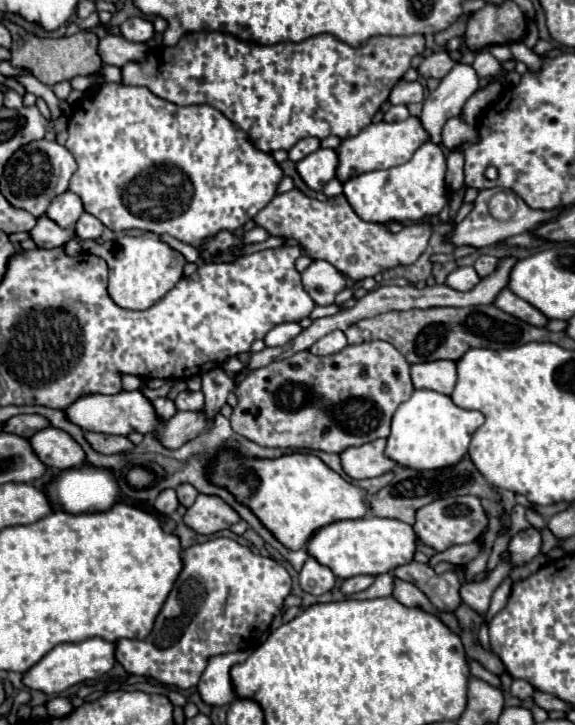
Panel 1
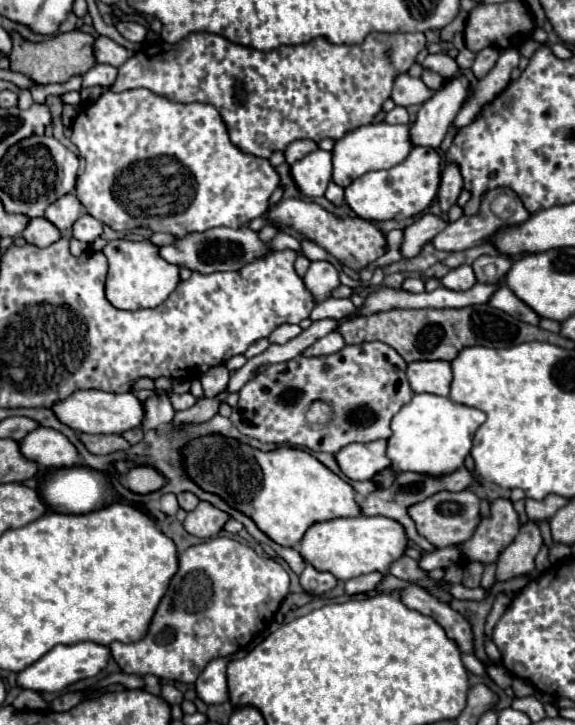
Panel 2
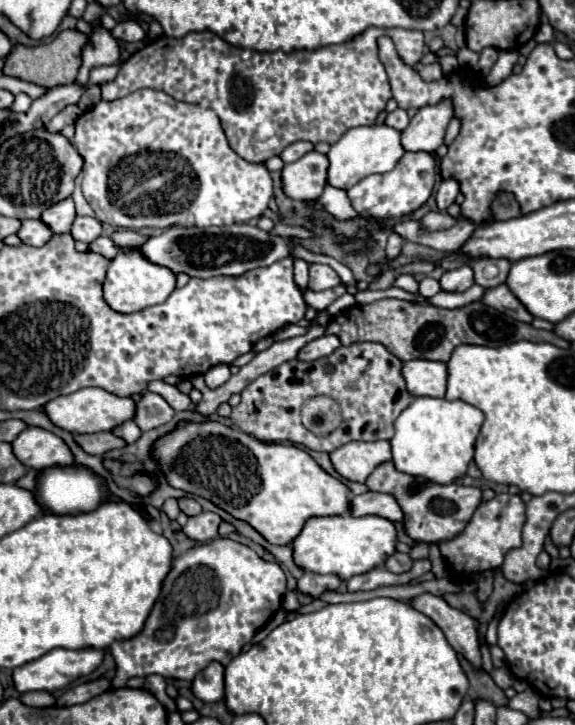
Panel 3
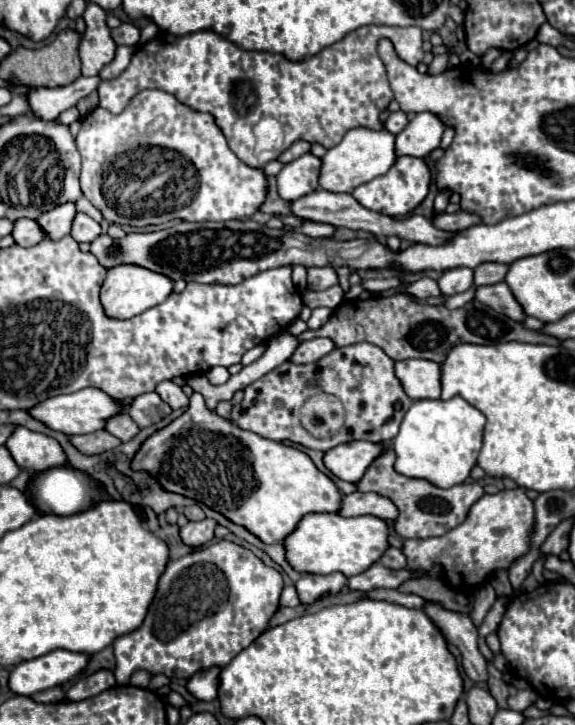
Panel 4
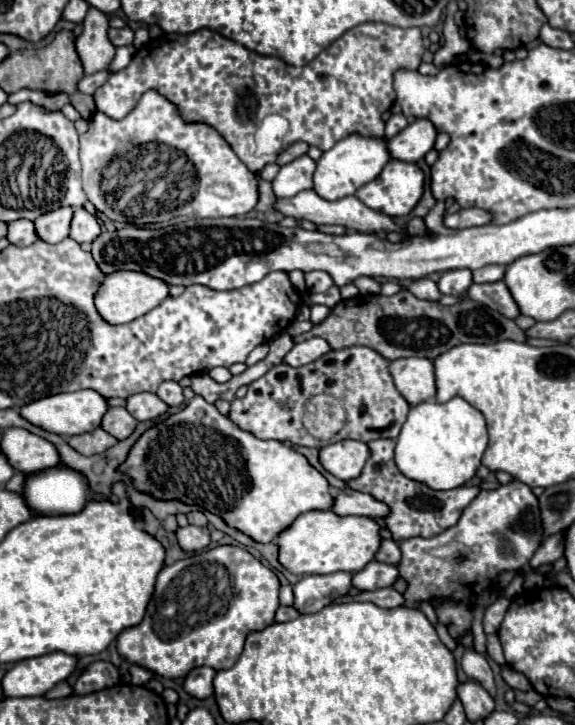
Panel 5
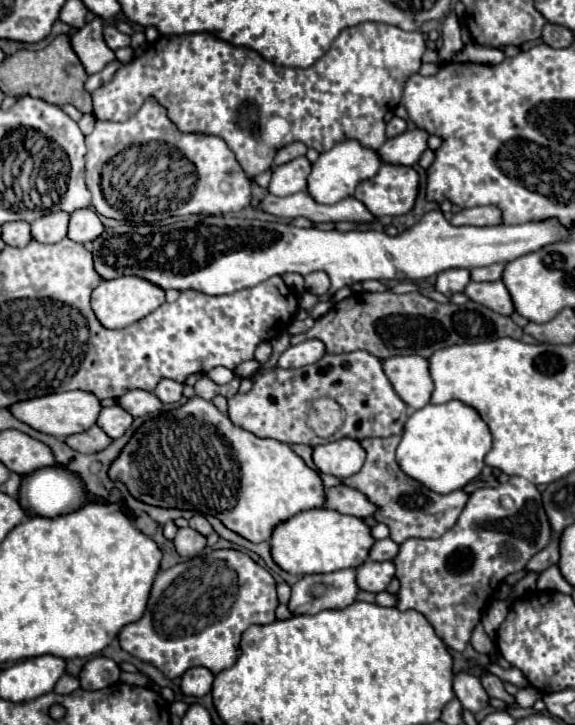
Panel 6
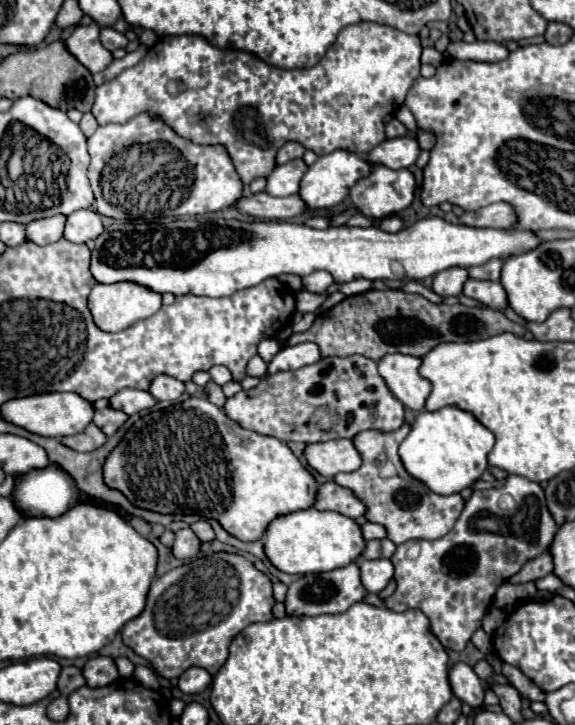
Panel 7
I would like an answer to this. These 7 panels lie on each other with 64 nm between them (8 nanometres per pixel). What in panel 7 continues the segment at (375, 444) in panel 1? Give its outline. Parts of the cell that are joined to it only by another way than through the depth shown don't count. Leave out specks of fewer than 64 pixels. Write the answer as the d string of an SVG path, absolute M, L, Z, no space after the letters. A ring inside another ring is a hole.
M328 440L306 446L308 464L326 478L334 478L340 472L354 472L360 468L362 458L352 440Z

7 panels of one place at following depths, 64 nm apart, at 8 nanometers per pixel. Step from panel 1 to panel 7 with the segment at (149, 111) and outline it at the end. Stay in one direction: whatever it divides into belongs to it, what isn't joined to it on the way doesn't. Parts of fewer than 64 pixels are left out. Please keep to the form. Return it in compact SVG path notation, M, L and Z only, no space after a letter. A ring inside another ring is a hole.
M142 112L128 120L126 124L106 124L98 126L98 130L88 138L90 166L88 180L96 198L96 212L102 216L118 218L118 220L156 220L162 216L194 216L216 212L224 208L236 206L236 202L244 196L244 184L236 174L236 168L220 144L192 144L192 140L184 140L178 136L168 124L160 120L160 116L152 116Z

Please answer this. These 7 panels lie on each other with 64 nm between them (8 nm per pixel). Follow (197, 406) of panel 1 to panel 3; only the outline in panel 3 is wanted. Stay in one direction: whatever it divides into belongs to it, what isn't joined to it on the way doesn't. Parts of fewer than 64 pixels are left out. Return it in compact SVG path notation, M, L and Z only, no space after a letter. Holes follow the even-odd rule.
M162 380L148 384L146 390L148 390L148 392L156 392L156 394L160 394L160 396L162 396L162 398L164 398L176 412L186 410L186 408L190 408L190 404L192 404L192 400L190 400L188 394L182 394L176 386L164 384Z

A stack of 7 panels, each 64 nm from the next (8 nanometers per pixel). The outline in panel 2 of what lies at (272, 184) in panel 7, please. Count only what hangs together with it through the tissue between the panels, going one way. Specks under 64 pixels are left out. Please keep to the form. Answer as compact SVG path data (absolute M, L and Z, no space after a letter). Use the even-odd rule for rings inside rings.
M318 148L316 152L304 156L292 164L292 176L304 196L324 196L324 190L332 178L332 152Z

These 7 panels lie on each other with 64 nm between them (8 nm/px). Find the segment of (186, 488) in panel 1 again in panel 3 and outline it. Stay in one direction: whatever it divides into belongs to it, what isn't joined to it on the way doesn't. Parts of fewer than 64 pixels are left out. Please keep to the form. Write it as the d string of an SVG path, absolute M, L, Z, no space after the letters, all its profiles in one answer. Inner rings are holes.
M180 498L178 504L180 504L180 510L182 510L186 516L196 516L196 514L202 512L202 506L200 506L194 498Z

